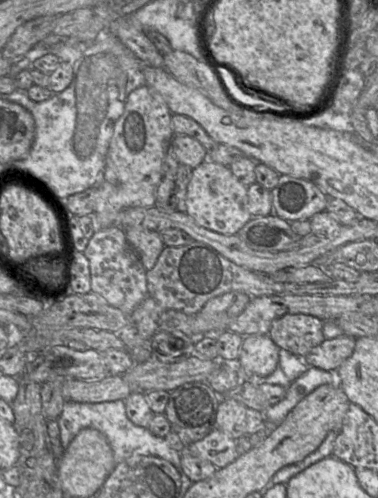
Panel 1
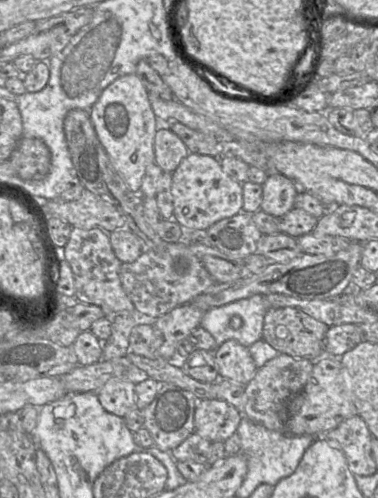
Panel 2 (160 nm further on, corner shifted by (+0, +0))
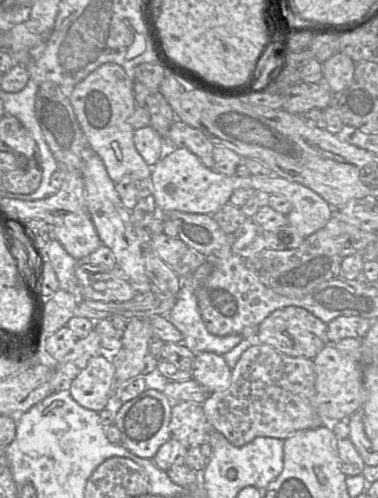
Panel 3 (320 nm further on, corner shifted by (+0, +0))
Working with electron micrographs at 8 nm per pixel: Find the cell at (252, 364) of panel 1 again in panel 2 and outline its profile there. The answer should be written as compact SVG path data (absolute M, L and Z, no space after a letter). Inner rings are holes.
M228 340L213 351L219 376L223 379L242 383L251 381L257 366L247 347L236 340Z

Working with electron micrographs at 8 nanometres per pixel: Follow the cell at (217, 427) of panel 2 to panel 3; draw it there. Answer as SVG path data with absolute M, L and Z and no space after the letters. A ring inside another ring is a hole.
M195 401L174 402L169 426L171 438L177 439L186 447L204 444L213 431L202 403Z

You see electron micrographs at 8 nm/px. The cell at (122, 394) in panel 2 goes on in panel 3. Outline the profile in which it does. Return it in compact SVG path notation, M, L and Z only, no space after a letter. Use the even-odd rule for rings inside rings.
M103 355L95 356L66 389L78 404L100 412L115 396L115 367Z

